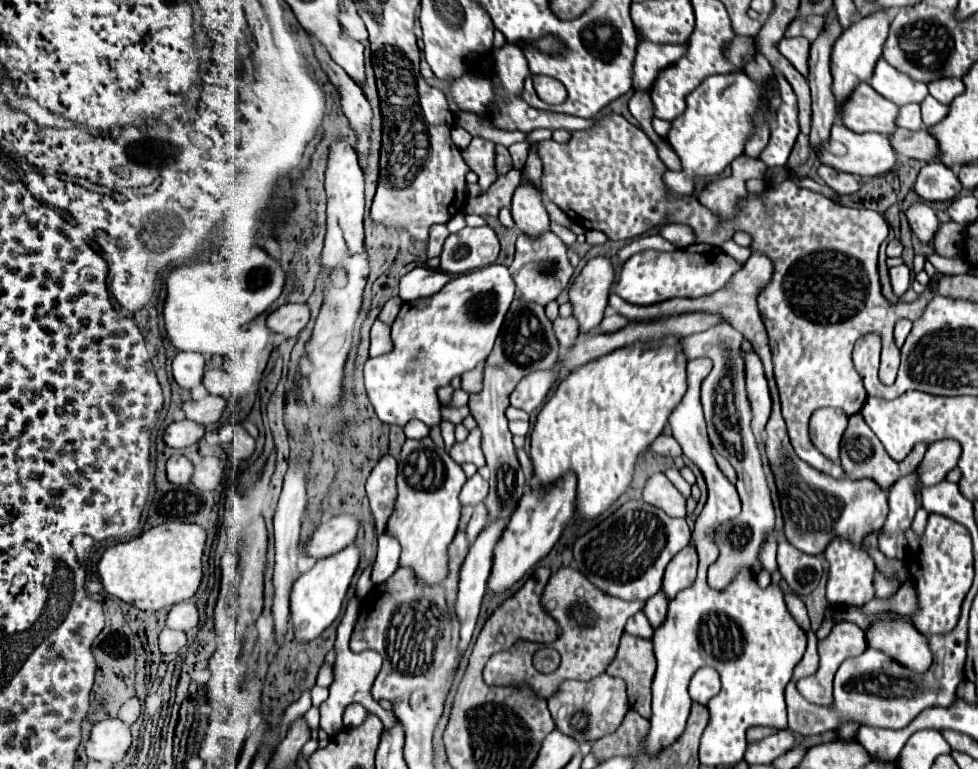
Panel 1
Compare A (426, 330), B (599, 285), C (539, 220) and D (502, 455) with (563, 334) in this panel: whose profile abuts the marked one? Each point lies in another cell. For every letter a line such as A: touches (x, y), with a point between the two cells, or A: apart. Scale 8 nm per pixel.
A: apart
B: touches (577, 323)
C: apart
D: touches (556, 336)

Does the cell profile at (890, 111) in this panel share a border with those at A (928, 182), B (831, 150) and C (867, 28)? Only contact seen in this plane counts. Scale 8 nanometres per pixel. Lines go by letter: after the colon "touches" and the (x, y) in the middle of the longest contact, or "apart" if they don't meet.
A: apart
B: touches (861, 132)
C: touches (852, 93)

